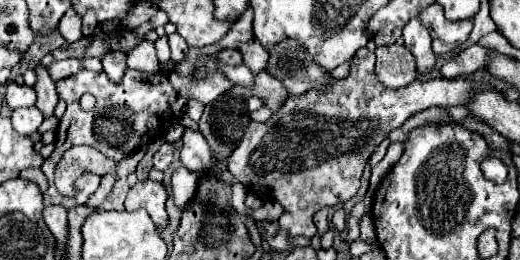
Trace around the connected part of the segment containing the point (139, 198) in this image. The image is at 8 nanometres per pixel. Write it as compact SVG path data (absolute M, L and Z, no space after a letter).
M144 180L144 182L136 182L130 188L124 206L126 206L126 212L134 212L138 208L144 208L160 232L168 224L168 214L164 208L166 198L168 198L166 188L160 182Z

